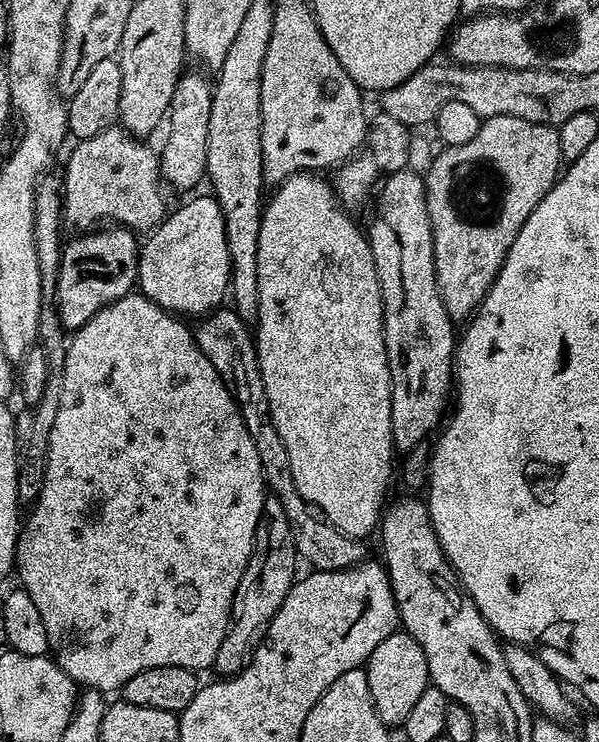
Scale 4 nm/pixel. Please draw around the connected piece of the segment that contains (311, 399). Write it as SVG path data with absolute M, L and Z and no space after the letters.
M301 170L295 176L280 181L276 192L267 197L260 214L260 229L258 230L258 319L254 324L254 339L256 341L256 361L260 364L262 382L266 386L266 398L270 402L270 414L274 418L274 426L278 430L278 438L286 442L286 454L290 458L290 471L294 474L294 486L298 486L298 494L308 501L309 505L318 509L319 515L323 516L328 523L333 524L336 529L347 536L365 538L377 531L382 519L382 509L385 507L384 491L388 488L388 479L392 476L392 456L394 457L394 445L392 442L392 427L390 426L390 394L392 393L392 383L390 382L390 370L388 369L388 359L386 358L386 342L384 341L384 307L382 306L382 286L378 286L378 270L374 266L374 254L368 245L367 235L347 216L345 209L338 203L338 197L333 185L323 180L323 175L313 174L308 170Z

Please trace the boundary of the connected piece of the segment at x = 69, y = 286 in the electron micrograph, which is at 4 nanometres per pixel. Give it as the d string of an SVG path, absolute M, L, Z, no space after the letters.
M104 226L87 234L73 236L76 237L63 245L60 254L54 297L56 313L65 330L80 328L94 314L98 314L98 310L129 295L138 284L136 271L140 261L137 233L123 226Z

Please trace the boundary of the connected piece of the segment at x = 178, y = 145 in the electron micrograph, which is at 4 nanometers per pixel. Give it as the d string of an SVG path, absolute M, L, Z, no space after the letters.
M185 71L174 86L174 98L166 113L168 137L164 140L164 149L159 149L160 174L163 183L169 189L192 188L199 180L205 179L206 138L210 126L210 106L212 105L212 84L203 76L205 73Z

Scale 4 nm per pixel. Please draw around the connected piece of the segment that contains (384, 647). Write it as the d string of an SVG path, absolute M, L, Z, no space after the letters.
M403 630L390 634L390 638L382 638L378 646L374 646L374 654L366 662L370 694L376 707L378 718L385 726L403 726L410 710L416 705L422 690L430 687L426 654L422 654L422 646L414 642L414 638Z

